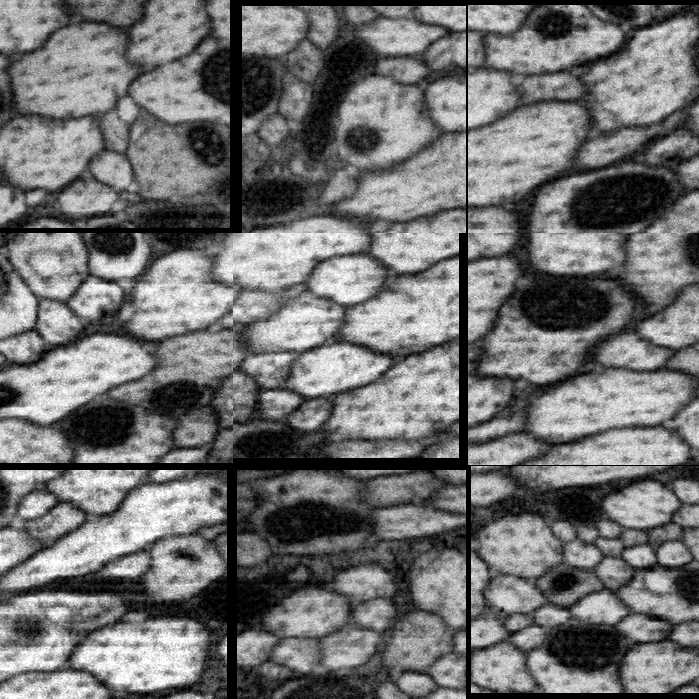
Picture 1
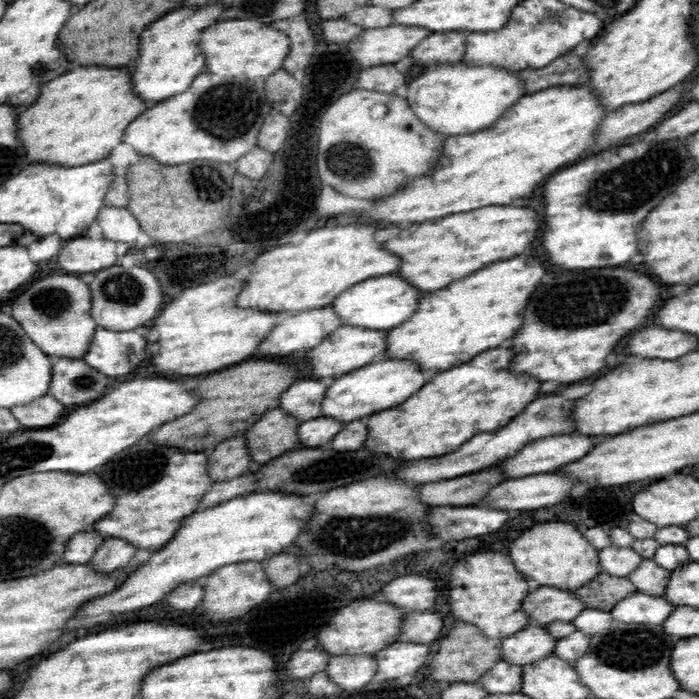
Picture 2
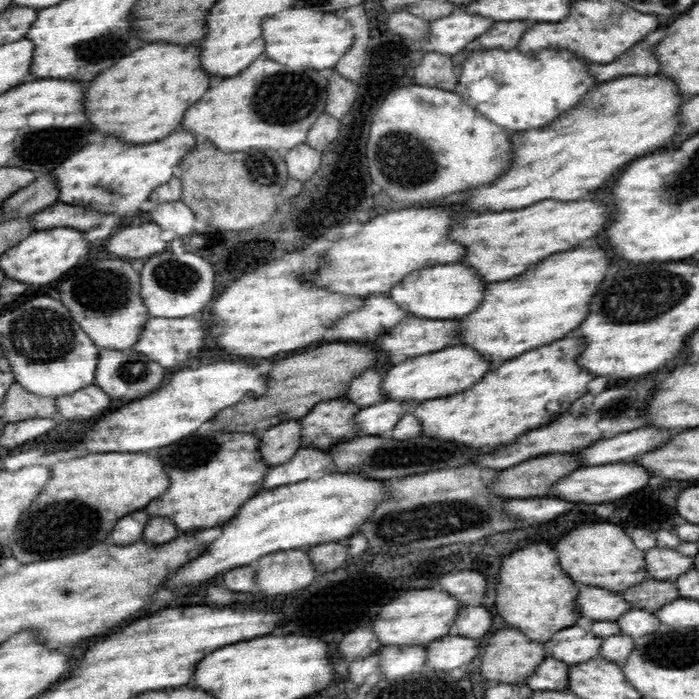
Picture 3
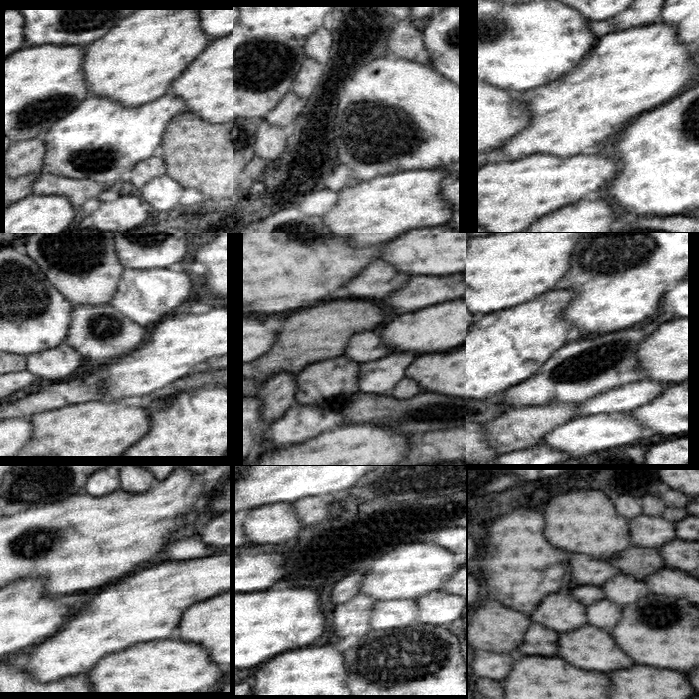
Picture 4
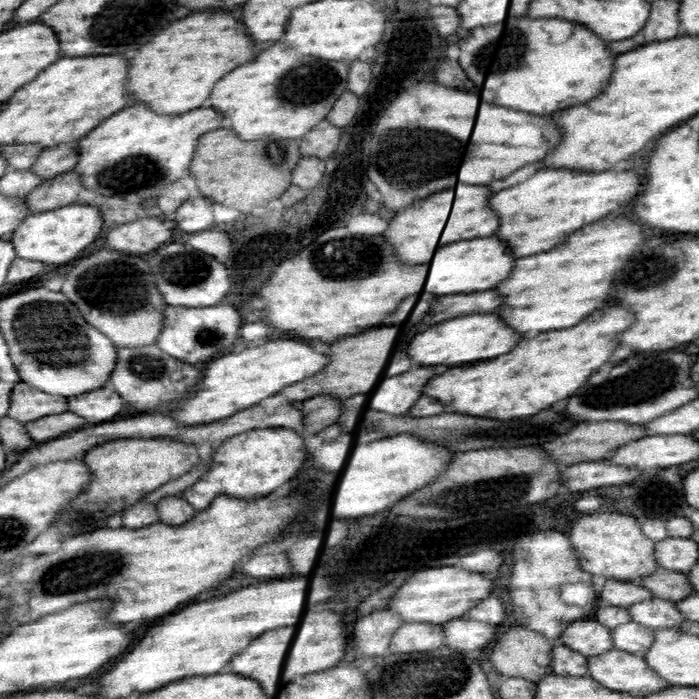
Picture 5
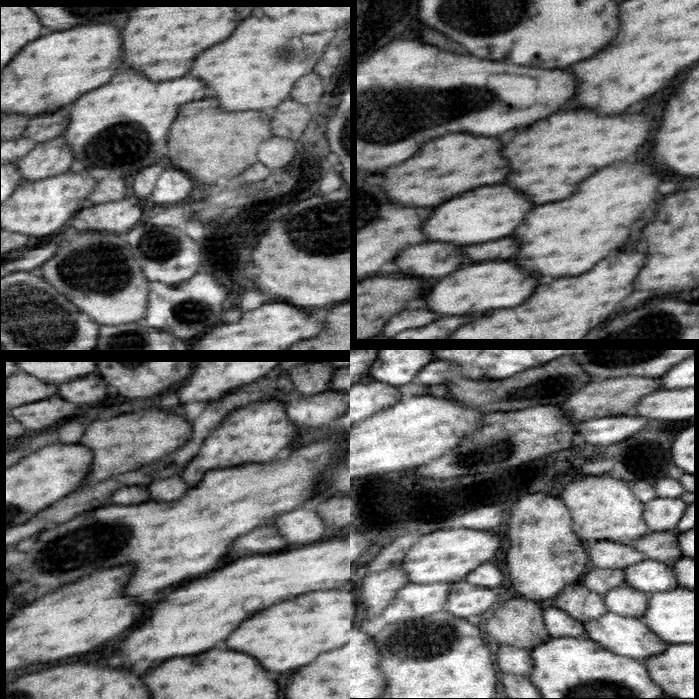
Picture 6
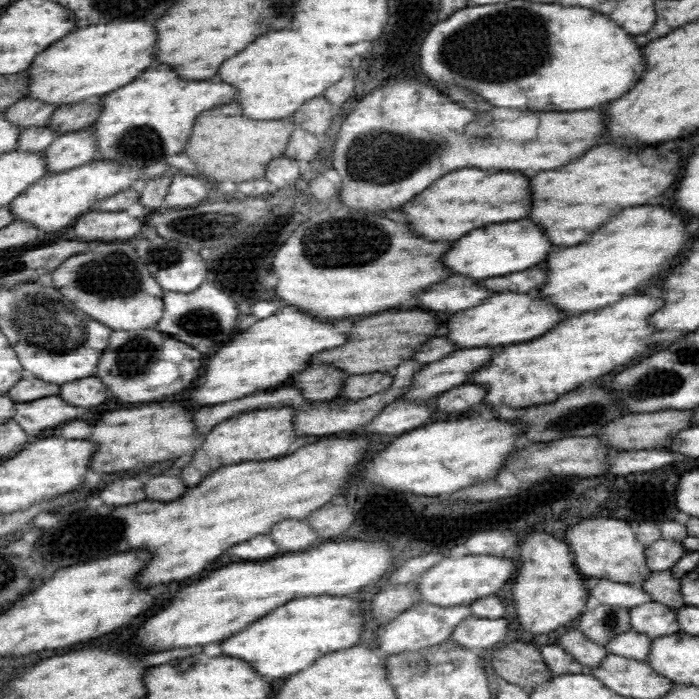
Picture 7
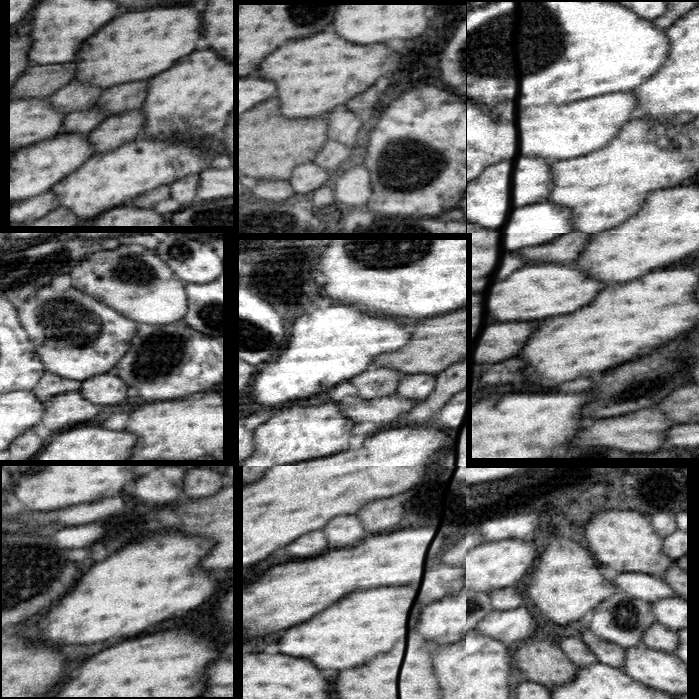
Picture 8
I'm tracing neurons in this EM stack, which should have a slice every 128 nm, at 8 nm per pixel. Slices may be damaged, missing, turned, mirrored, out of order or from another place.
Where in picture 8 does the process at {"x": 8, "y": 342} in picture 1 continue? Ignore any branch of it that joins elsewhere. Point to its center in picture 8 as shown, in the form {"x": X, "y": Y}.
{"x": 109, "y": 389}

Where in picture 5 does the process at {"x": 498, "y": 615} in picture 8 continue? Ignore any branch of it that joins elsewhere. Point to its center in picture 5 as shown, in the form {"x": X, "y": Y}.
{"x": 465, "y": 634}

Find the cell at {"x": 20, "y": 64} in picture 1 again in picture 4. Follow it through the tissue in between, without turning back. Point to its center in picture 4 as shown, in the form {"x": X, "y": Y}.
{"x": 138, "y": 63}

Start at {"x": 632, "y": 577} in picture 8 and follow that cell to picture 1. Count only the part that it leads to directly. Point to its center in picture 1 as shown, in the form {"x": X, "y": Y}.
{"x": 508, "y": 595}

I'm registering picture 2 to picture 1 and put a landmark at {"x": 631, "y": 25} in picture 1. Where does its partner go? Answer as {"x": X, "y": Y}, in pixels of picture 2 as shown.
{"x": 603, "y": 14}

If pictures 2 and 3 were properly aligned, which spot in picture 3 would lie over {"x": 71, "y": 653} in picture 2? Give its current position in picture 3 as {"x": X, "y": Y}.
{"x": 106, "y": 638}

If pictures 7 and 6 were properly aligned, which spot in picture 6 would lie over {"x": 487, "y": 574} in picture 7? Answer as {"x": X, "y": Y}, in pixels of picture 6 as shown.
{"x": 492, "y": 542}

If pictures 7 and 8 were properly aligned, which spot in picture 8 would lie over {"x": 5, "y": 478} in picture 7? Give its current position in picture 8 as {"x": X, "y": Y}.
{"x": 31, "y": 478}

